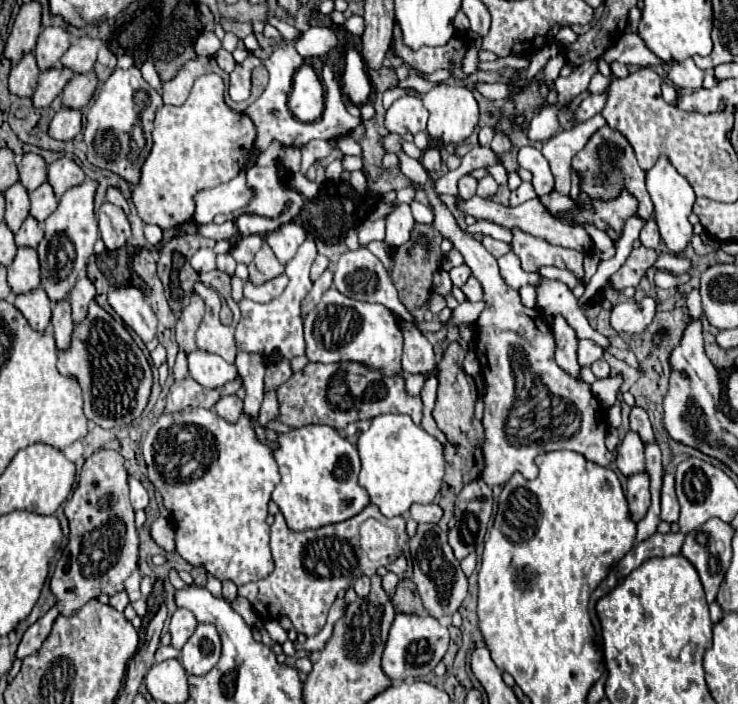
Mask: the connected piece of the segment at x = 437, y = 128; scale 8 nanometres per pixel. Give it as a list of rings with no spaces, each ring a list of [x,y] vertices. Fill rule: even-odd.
[[[437,84],[423,96],[423,104],[429,110],[429,122],[427,122],[429,136],[445,144],[457,144],[465,140],[479,122],[479,106],[473,98],[473,92],[461,84]]]

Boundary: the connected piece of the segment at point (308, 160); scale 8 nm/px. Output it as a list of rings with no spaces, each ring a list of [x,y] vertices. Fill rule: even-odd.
[[[311,140],[309,144],[305,144],[301,148],[302,161],[300,171],[305,174],[315,160],[327,158],[331,154],[331,150],[333,150],[333,146],[327,140]]]

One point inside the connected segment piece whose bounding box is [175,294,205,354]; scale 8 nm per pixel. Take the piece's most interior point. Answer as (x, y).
(191, 317)

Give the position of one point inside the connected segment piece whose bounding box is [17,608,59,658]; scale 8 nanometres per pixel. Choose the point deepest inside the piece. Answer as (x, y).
(32, 639)

